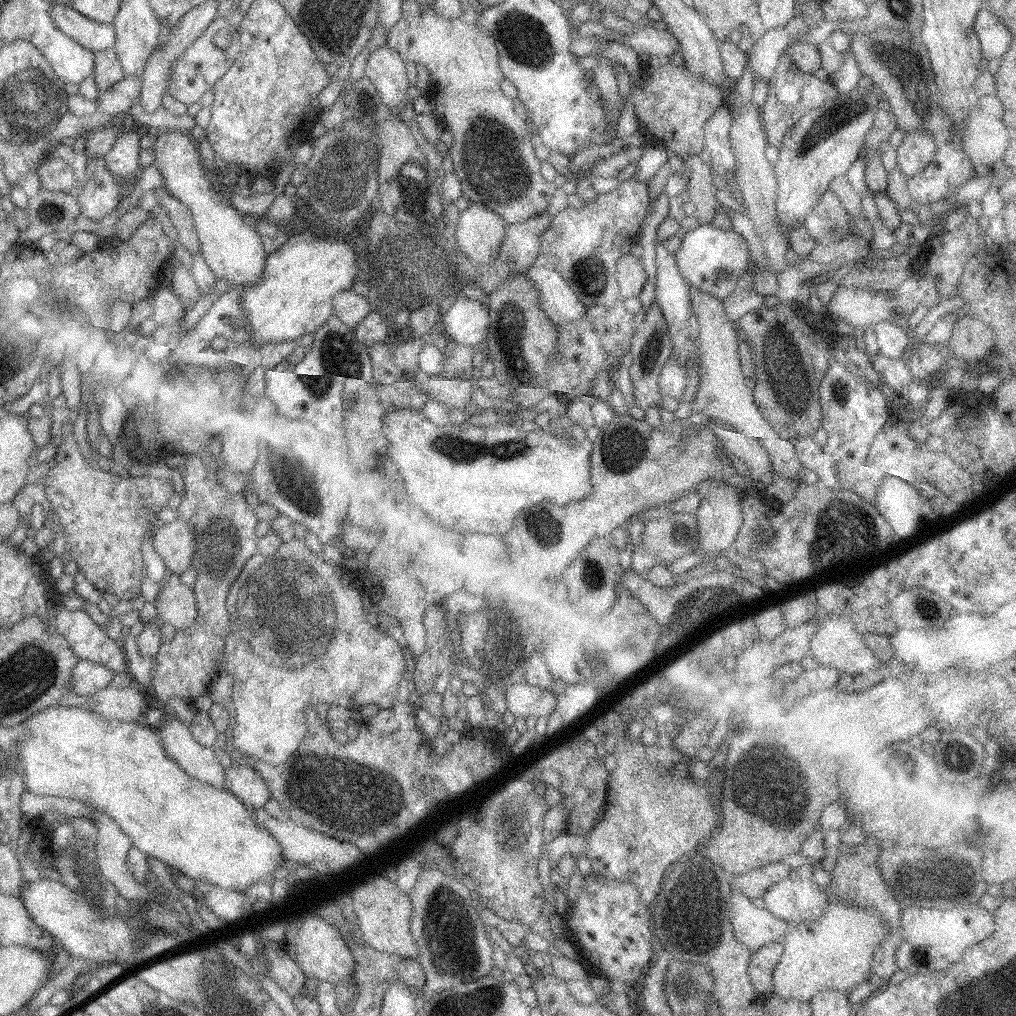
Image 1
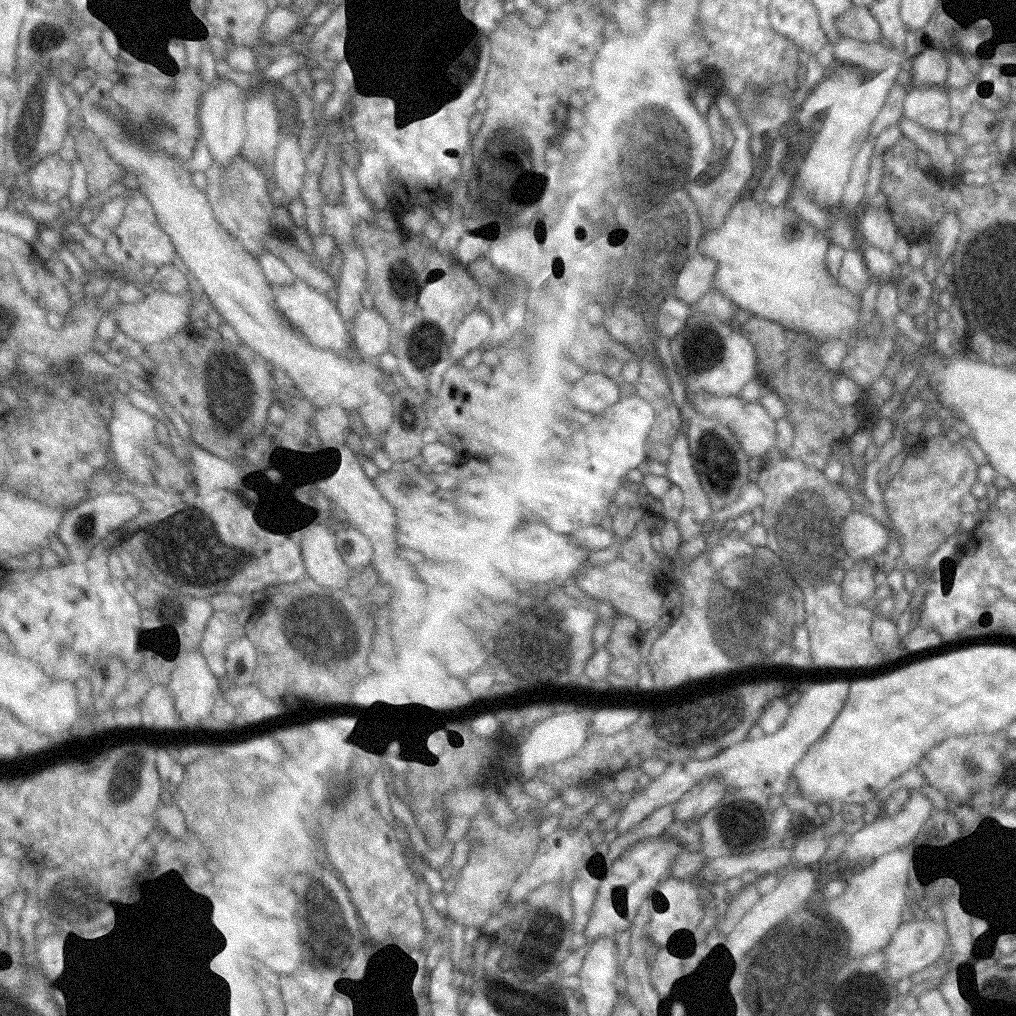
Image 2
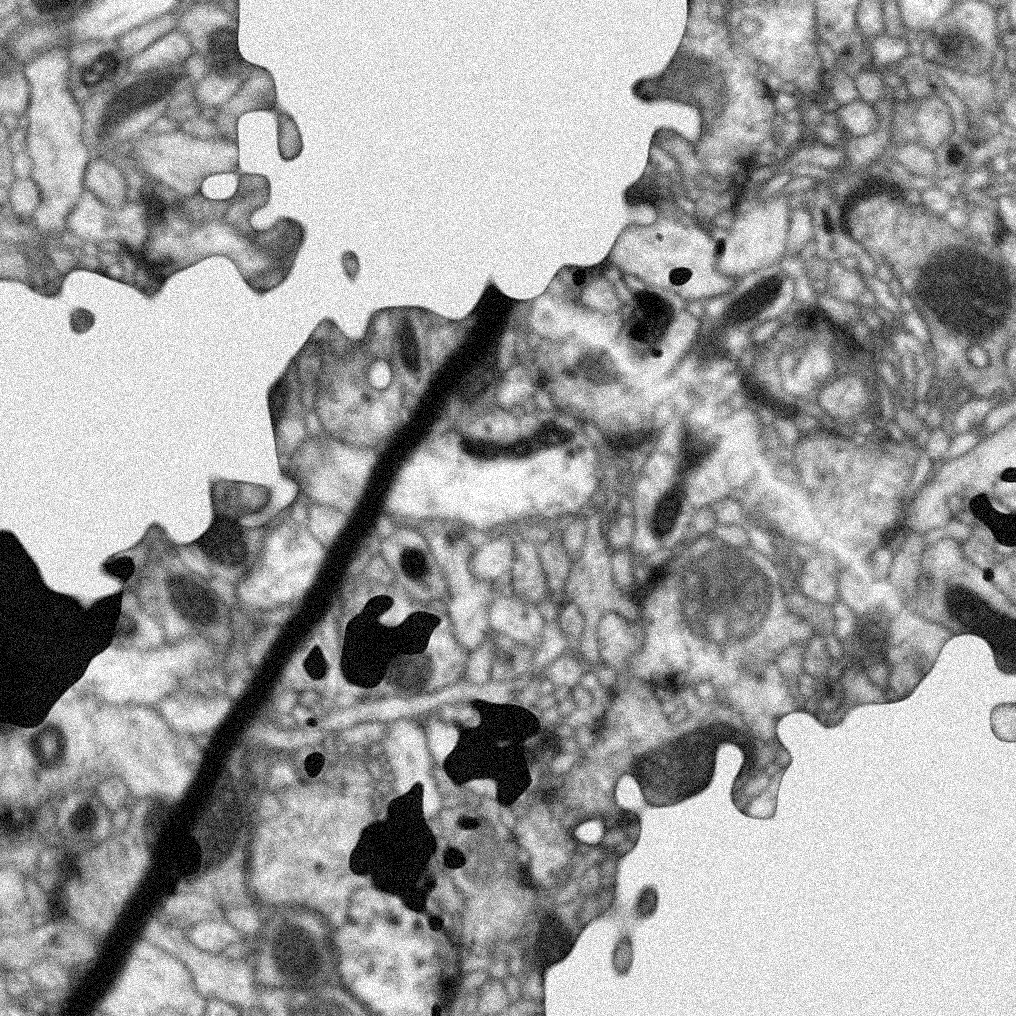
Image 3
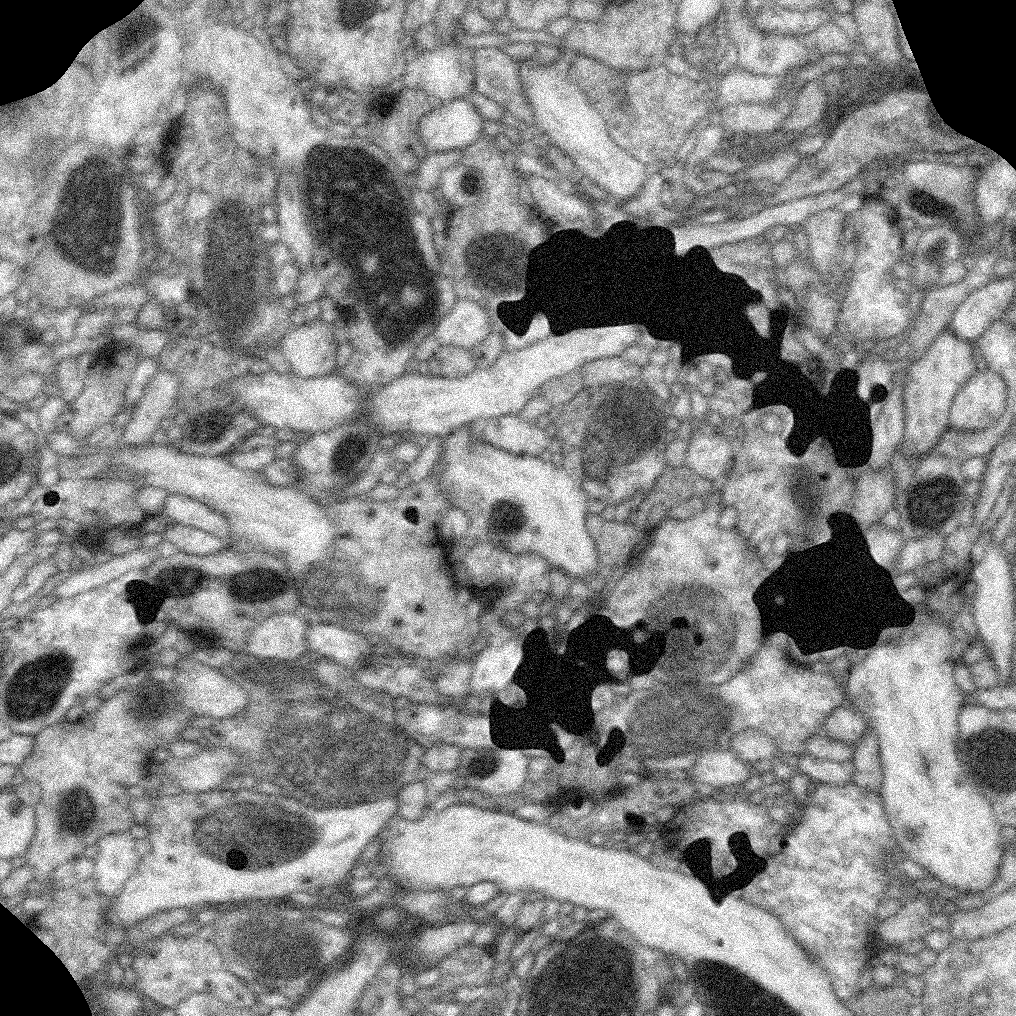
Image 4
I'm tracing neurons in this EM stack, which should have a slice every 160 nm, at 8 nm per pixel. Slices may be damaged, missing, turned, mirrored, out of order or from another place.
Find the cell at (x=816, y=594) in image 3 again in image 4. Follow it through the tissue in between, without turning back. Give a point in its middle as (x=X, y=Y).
(x=751, y=745)

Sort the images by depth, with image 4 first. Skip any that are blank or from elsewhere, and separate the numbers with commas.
4, 2, 1, 3

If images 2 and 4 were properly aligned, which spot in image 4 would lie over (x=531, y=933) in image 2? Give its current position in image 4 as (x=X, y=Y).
(x=913, y=268)

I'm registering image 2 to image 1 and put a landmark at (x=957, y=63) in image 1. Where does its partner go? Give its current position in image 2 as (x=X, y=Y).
(x=0, y=68)

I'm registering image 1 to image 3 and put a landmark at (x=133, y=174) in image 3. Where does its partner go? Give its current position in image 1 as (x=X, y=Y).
(x=891, y=129)

